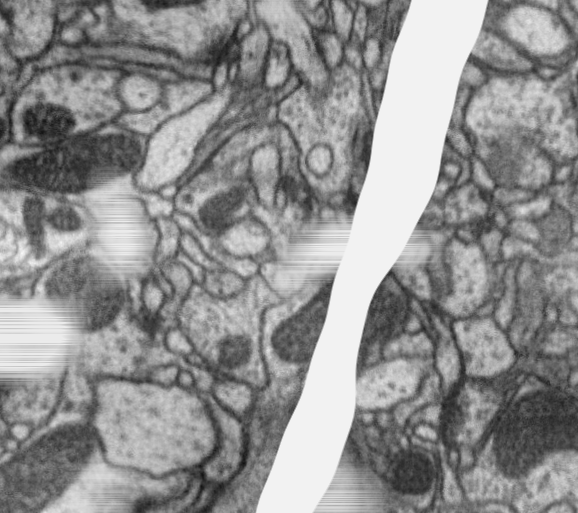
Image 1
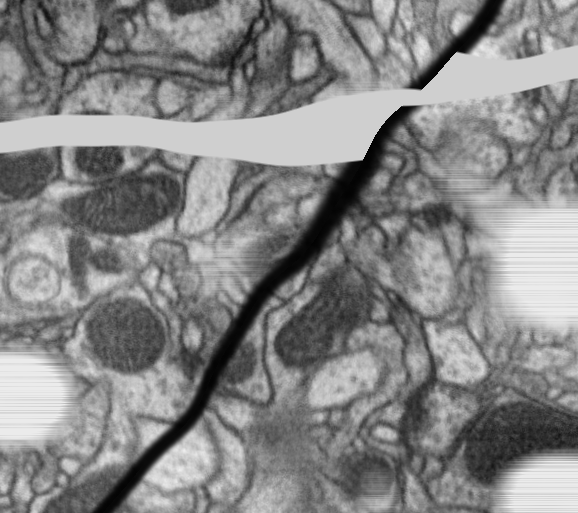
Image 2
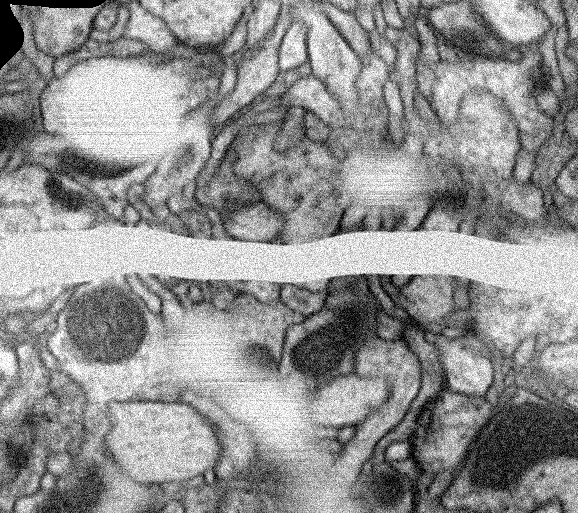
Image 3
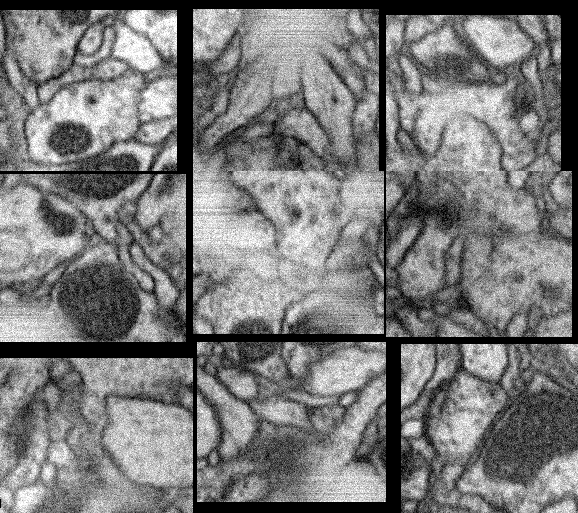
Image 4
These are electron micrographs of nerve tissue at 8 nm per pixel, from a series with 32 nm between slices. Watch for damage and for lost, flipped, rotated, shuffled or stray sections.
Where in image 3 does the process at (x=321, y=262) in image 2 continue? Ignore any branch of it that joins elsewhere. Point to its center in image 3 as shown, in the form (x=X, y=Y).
(x=350, y=297)

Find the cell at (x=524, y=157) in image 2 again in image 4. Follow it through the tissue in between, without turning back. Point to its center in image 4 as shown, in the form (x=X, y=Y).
(x=510, y=163)

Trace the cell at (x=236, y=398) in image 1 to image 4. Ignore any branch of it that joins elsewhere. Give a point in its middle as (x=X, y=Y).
(x=241, y=383)

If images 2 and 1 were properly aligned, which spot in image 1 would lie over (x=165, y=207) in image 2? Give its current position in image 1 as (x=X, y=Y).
(x=123, y=164)

